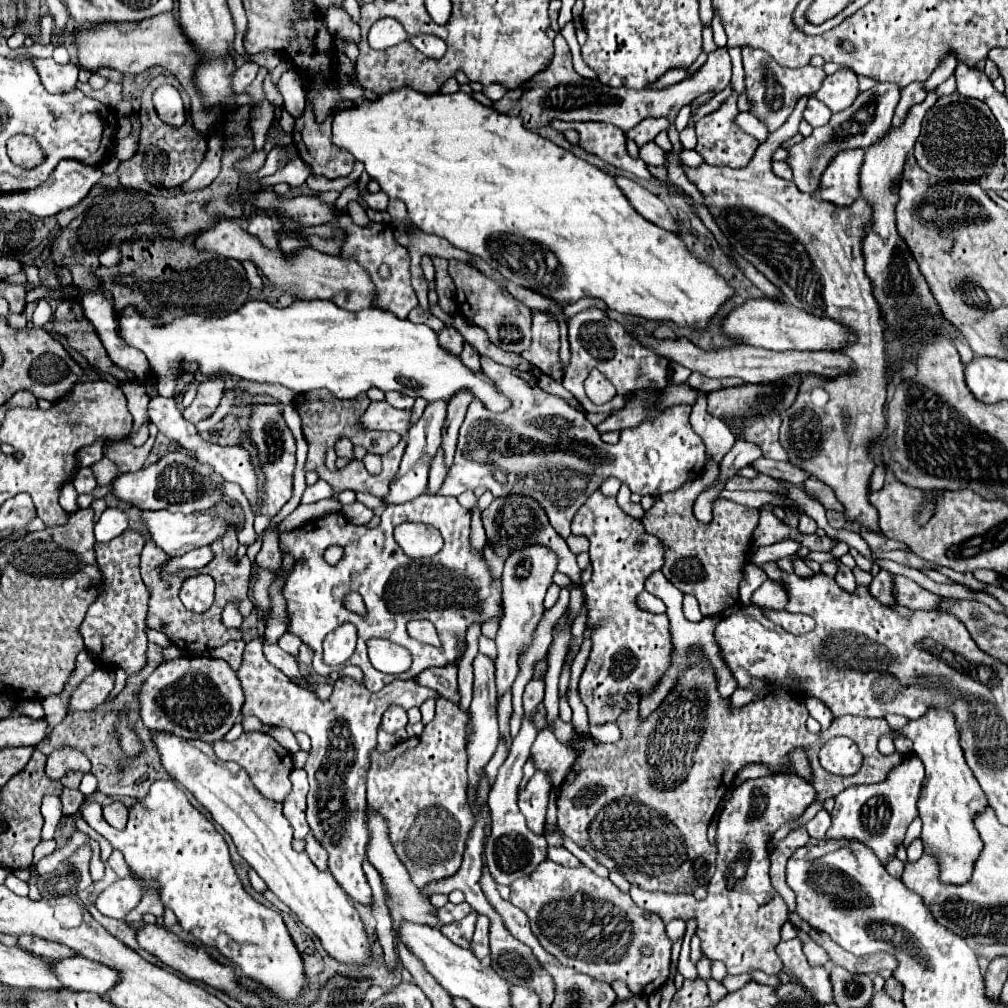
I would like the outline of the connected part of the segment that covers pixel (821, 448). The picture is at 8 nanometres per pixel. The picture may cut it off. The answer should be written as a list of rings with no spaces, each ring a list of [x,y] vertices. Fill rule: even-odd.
[[[801,97],[787,123],[769,133],[747,167],[731,169],[703,165],[697,169],[689,167],[687,175],[707,197],[709,211],[731,247],[777,285],[791,305],[817,317],[841,321],[841,325],[857,333],[857,341],[849,345],[849,349],[839,349],[841,353],[849,353],[853,373],[849,373],[849,377],[837,377],[837,381],[805,377],[797,401],[783,415],[781,445],[789,455],[789,463],[805,469],[811,477],[833,489],[845,507],[849,525],[881,533],[881,529],[877,529],[877,509],[869,505],[869,481],[875,469],[869,449],[873,449],[885,429],[883,403],[889,373],[879,305],[871,293],[871,281],[865,275],[861,255],[861,235],[869,223],[869,205],[865,199],[857,199],[845,209],[829,205],[811,193],[801,193],[793,181],[777,177],[771,169],[775,149],[797,133],[807,101],[809,97]],[[815,387],[829,393],[829,401],[823,407],[811,403],[811,391]],[[843,417],[849,417],[849,425],[843,423]]]

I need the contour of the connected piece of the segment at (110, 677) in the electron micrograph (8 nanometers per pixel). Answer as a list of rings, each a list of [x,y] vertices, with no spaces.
[[[101,667],[95,669],[95,673],[91,673],[71,695],[71,711],[95,709],[97,705],[101,705],[107,699],[113,687],[115,687],[115,671],[113,669],[107,671]]]

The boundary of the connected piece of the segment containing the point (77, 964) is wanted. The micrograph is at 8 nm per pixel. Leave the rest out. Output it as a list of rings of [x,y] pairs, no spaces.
[[[79,955],[51,961],[49,969],[57,973],[57,979],[63,987],[69,987],[73,991],[93,991],[97,995],[103,995],[117,983],[117,973],[113,969]]]

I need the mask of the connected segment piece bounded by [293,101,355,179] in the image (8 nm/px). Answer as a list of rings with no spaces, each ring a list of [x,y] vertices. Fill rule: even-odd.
[[[309,101],[303,117],[295,121],[293,143],[299,151],[299,157],[313,169],[315,175],[335,179],[349,175],[355,165],[355,157],[351,153],[343,153],[331,143],[331,117],[323,123],[317,123]]]

